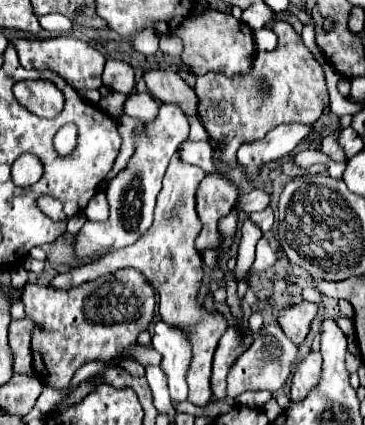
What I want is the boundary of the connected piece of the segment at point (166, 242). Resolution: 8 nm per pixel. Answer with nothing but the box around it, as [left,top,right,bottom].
[49,157,227,405]

